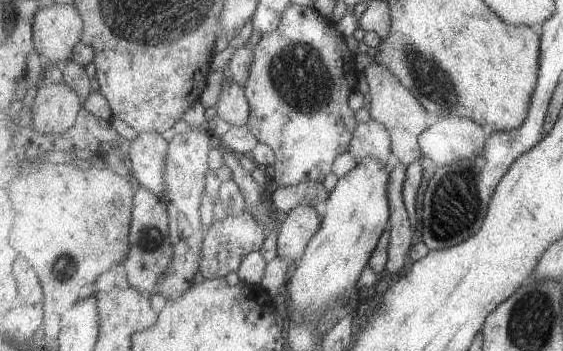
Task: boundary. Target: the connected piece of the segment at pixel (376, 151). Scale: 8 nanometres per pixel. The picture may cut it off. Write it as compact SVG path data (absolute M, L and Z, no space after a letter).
M376 120L360 123L350 146L350 153L361 165L366 159L381 161L386 165L389 155L392 154L391 133L387 127Z

